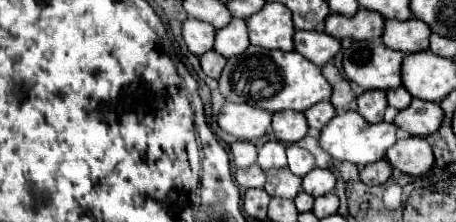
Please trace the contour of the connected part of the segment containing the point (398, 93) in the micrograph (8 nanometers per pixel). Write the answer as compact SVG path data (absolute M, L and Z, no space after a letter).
M404 87L390 89L390 91L388 91L388 103L390 103L392 107L396 107L398 111L406 109L406 105L410 105L410 101L412 101L412 97L410 97L410 93L408 93Z

